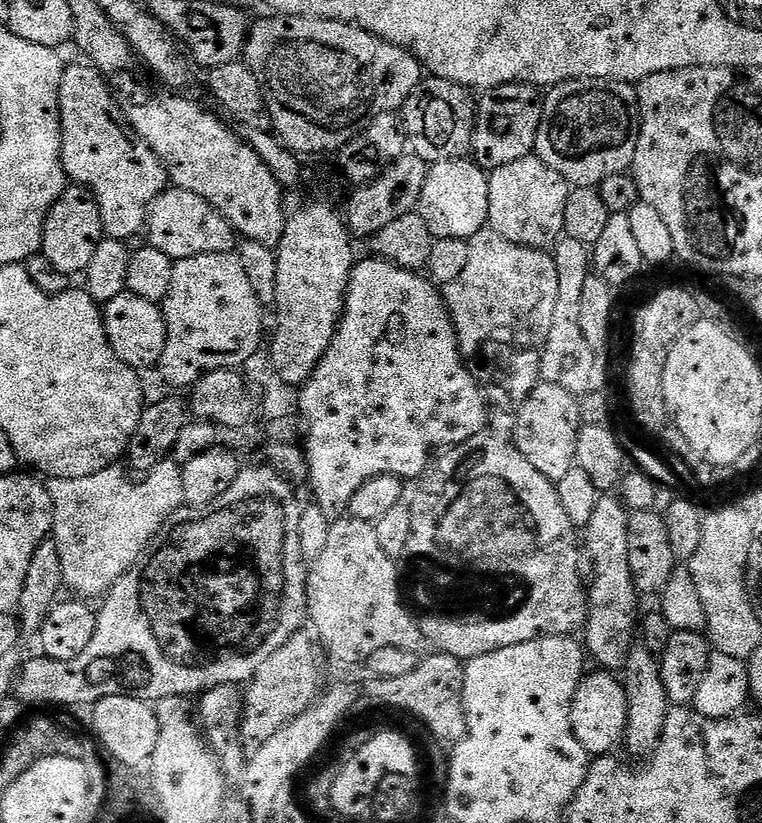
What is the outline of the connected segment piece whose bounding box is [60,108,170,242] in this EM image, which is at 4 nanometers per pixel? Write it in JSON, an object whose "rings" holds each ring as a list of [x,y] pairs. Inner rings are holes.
{"rings":[[[76,108],[61,111],[60,129],[64,175],[73,185],[92,193],[101,210],[104,236],[128,242],[131,236],[141,235],[148,223],[149,205],[170,184],[160,159],[147,144],[132,144],[133,137],[123,127],[110,130],[99,119],[88,120],[87,114]]]}

